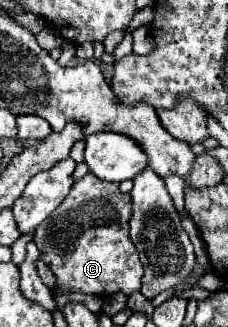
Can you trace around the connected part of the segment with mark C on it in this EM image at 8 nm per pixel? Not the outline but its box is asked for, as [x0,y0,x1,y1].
[35,173,143,297]

